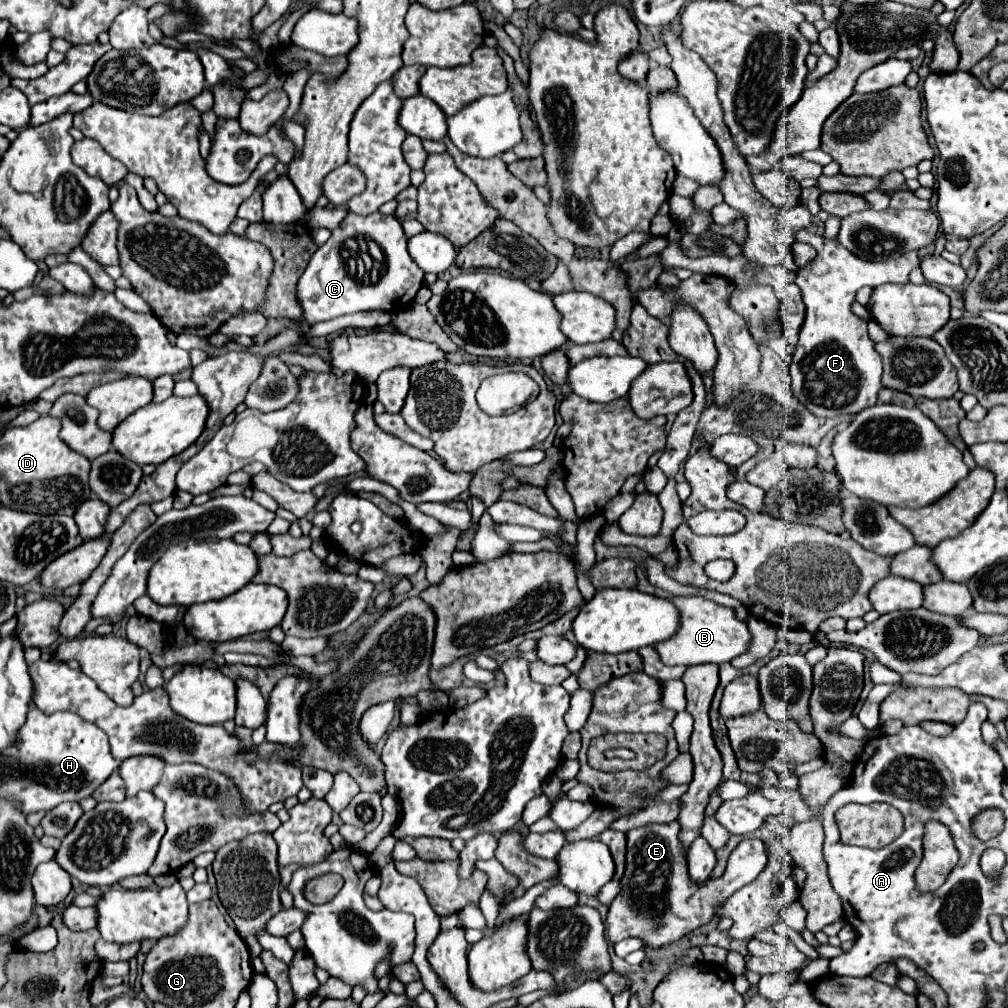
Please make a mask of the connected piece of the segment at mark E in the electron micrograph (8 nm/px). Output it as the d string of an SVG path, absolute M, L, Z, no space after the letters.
M678 822L652 824L626 832L628 852L622 892L614 898L606 918L606 936L612 944L628 936L638 936L640 940L644 940L644 946L656 948L678 940L694 928L710 922L716 916L716 908L732 892L756 880L756 876L768 864L768 852L762 840L742 840L728 858L726 872L720 878L710 878L706 884L694 884L688 876L688 866L686 858L682 856L678 834Z

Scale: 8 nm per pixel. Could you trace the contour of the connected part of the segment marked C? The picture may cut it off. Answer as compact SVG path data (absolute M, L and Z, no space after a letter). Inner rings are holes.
M374 212L368 216L354 216L352 224L340 224L332 230L328 242L314 252L296 284L296 298L300 300L304 320L312 326L352 312L392 312L410 304L422 286L424 272L410 258L406 244L408 238L396 216ZM370 240L380 246L384 254L382 262L370 256Z

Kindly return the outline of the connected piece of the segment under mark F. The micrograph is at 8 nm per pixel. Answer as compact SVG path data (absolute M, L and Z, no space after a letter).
M798 230L796 232L796 242L806 242L816 248L818 256L814 262L798 270L796 284L802 290L804 304L806 304L806 322L800 330L800 340L796 344L796 352L790 364L790 376L792 376L792 390L794 396L816 416L842 416L842 414L858 414L860 410L874 406L878 390L882 388L882 358L874 350L874 342L868 338L866 322L858 316L852 314L852 302L856 292L862 286L882 286L886 282L894 284L904 284L908 282L908 274L912 268L918 266L918 252L908 252L904 256L896 256L886 262L870 262L870 260L860 260L858 256L852 256L836 238L828 240L824 236L818 236L816 232L810 230Z

